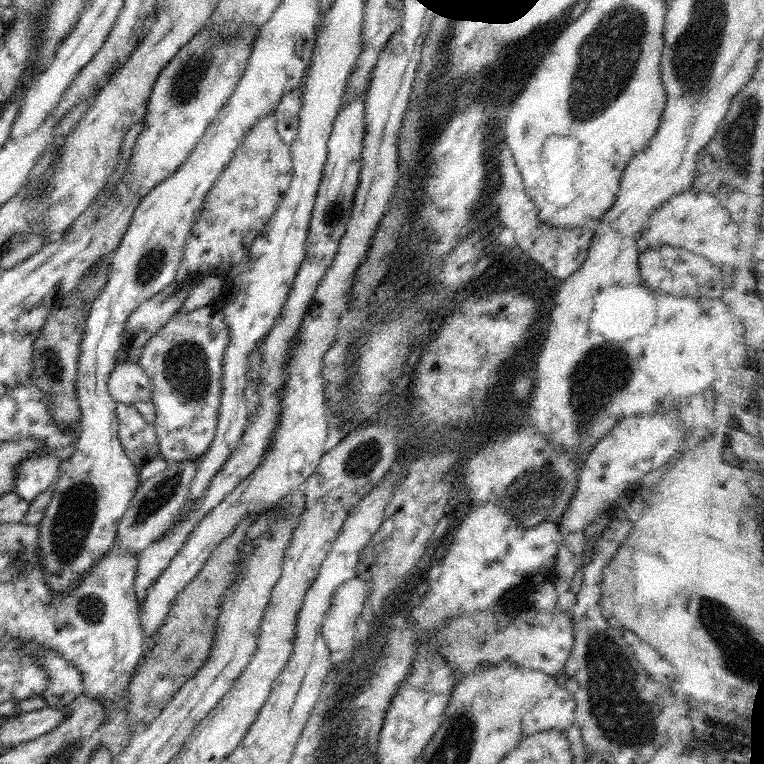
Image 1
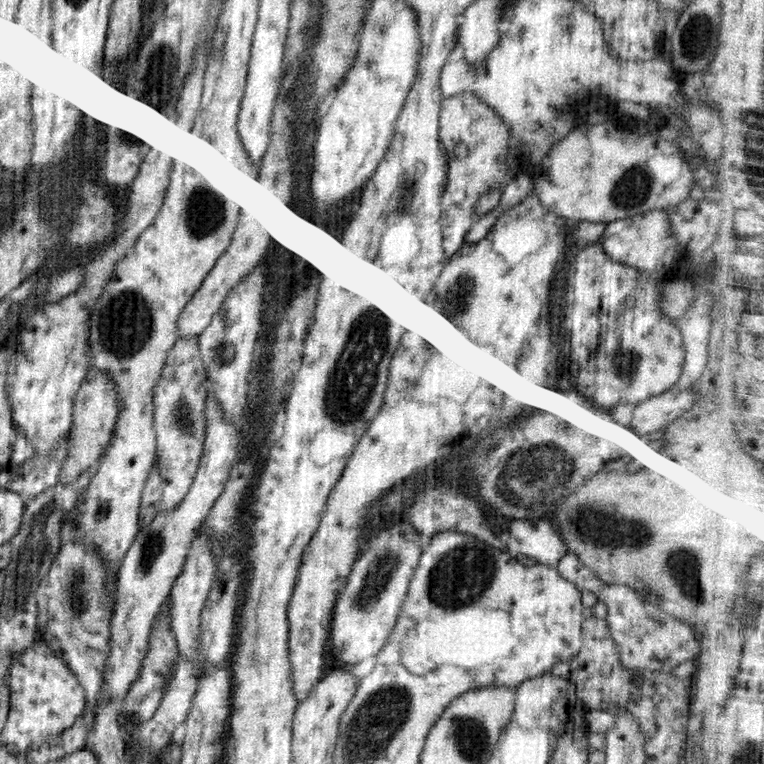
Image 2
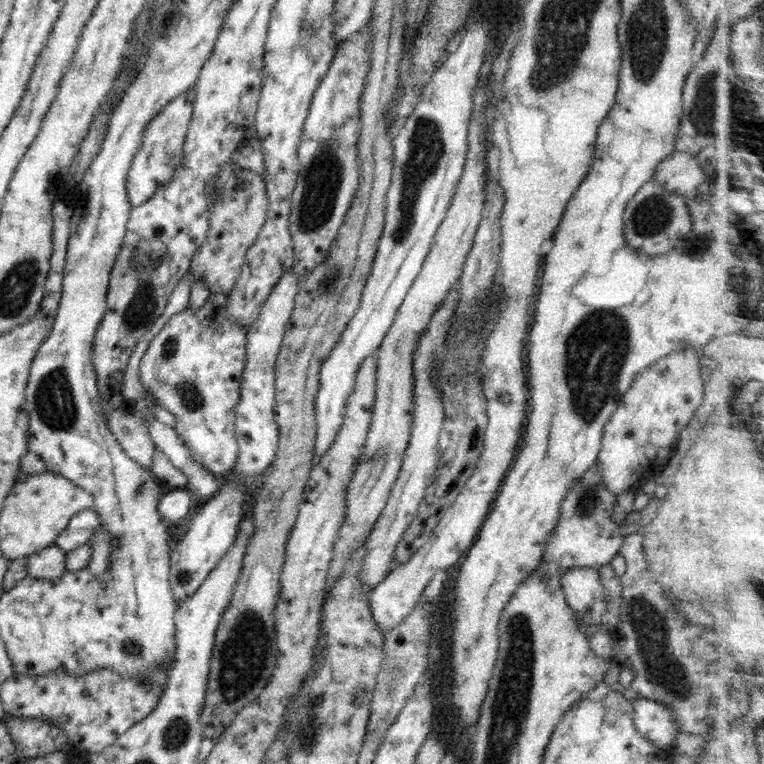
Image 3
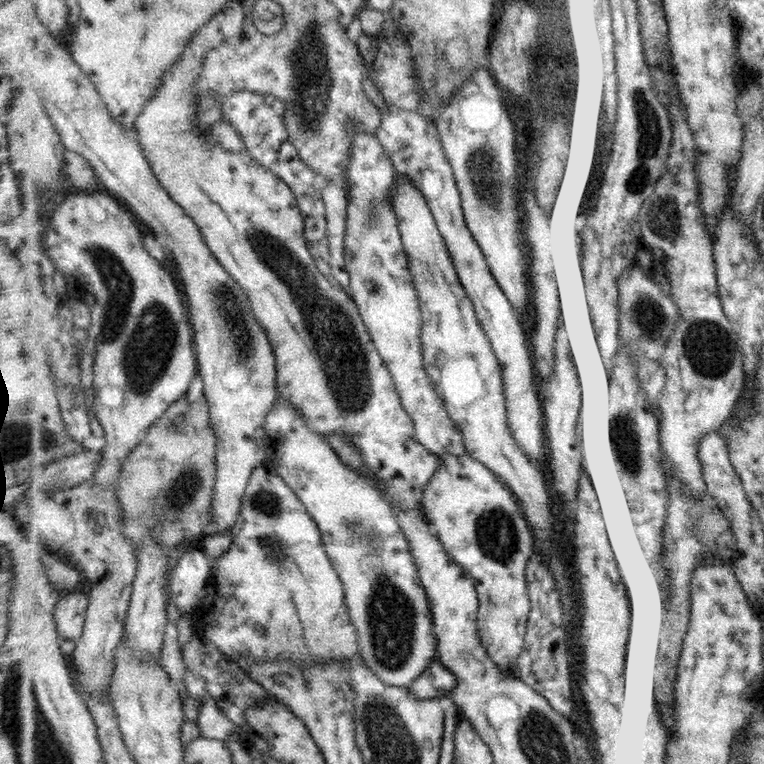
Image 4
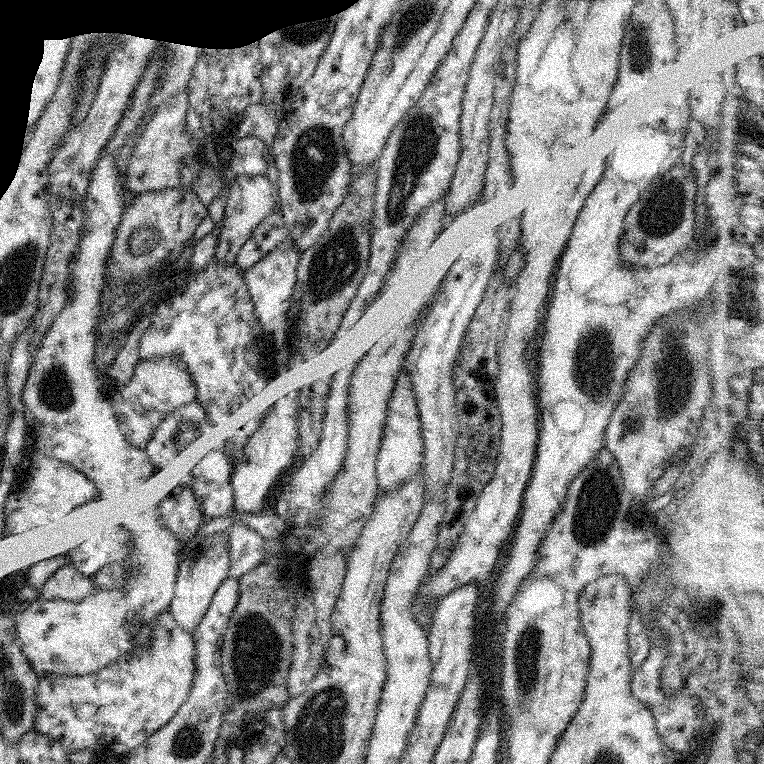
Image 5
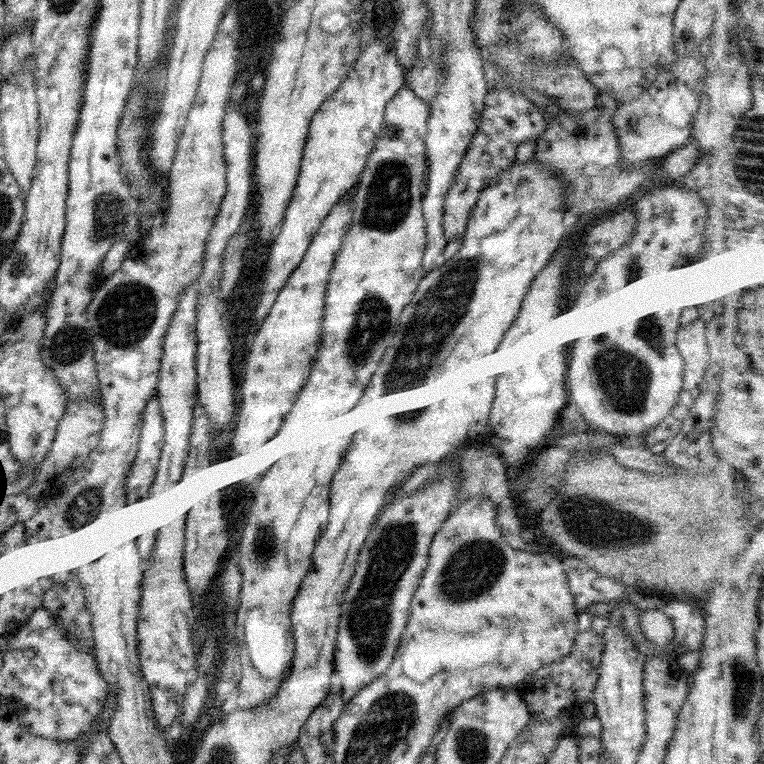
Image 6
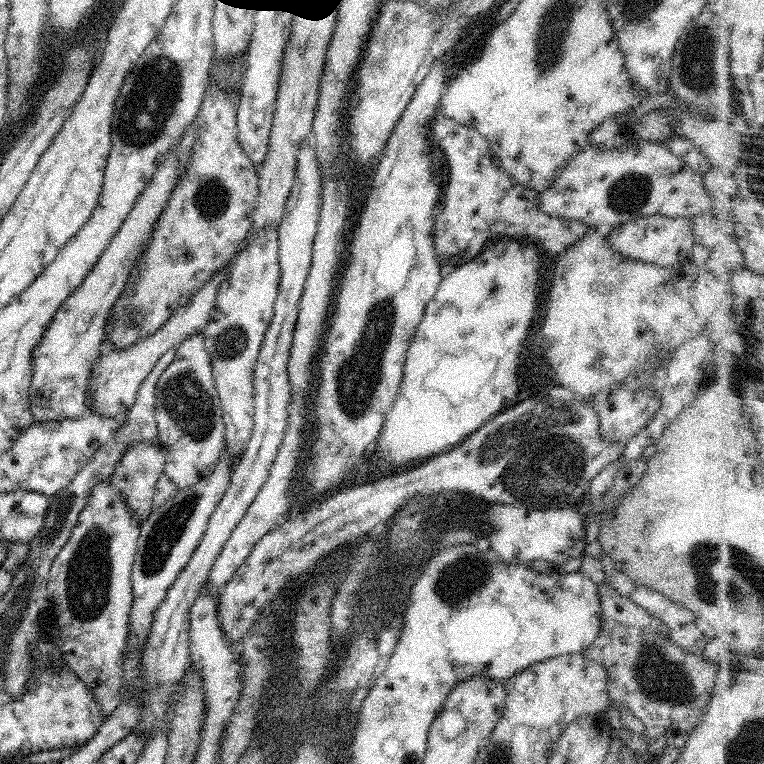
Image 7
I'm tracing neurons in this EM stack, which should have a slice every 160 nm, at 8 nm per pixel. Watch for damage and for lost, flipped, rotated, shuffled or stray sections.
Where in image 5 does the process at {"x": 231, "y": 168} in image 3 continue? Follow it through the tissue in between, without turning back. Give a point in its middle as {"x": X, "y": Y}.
{"x": 250, "y": 201}

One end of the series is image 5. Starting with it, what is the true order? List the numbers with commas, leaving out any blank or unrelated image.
5, 3, 1, 7, 2, 6, 4

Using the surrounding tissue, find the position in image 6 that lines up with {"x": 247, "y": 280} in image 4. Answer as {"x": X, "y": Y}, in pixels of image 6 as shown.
{"x": 511, "y": 273}

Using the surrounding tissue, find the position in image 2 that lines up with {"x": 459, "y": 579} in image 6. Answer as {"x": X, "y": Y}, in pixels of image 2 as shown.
{"x": 450, "y": 574}

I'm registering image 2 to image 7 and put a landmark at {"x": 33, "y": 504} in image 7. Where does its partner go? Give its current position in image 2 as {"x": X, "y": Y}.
{"x": 28, "y": 512}

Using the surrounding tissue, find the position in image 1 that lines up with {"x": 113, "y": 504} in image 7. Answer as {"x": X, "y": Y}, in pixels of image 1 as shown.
{"x": 98, "y": 464}

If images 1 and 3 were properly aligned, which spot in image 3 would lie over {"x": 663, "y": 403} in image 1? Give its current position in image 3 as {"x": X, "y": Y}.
{"x": 663, "y": 363}

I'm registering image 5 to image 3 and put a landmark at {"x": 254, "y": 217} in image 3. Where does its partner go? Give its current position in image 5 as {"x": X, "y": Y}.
{"x": 246, "y": 204}

